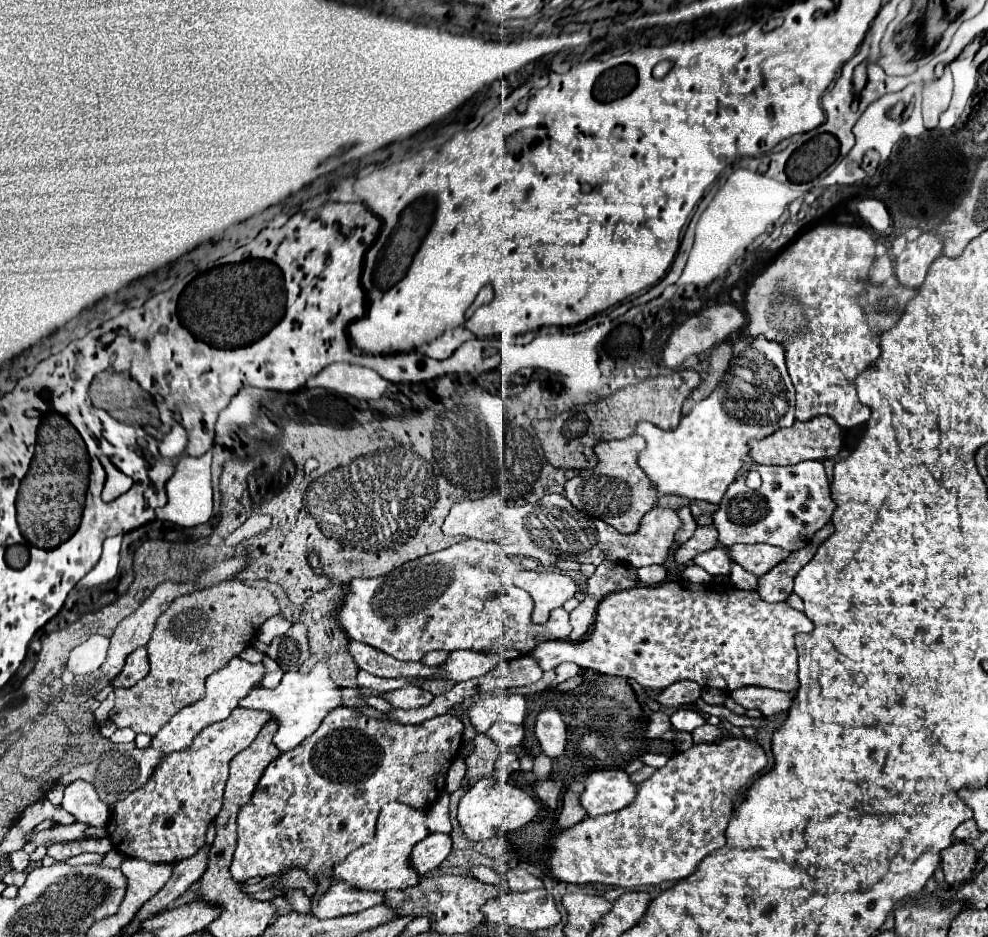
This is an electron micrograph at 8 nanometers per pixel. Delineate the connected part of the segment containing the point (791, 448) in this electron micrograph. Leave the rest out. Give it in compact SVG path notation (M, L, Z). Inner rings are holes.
M817 415L811 421L795 421L795 425L787 429L779 429L773 435L761 439L761 441L751 441L751 459L759 465L795 465L799 461L825 461L831 459L839 453L841 449L841 427L827 415Z

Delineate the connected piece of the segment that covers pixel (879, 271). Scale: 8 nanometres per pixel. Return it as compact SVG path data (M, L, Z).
M883 255L883 257L875 259L875 263L873 263L871 271L869 271L871 283L881 285L881 283L885 283L891 275L893 275L893 261L891 261L891 257L889 257L889 255Z

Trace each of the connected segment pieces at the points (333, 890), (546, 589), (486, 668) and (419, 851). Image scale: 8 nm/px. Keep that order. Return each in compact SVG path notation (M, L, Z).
M331 883L329 889L319 897L311 897L311 913L319 919L333 919L341 915L353 915L383 901L383 893L359 891L345 887L343 883Z
M521 569L515 573L513 583L515 587L525 589L535 603L531 615L533 623L545 623L549 619L549 613L561 607L577 591L575 581L563 573L537 573Z
M451 651L445 663L441 665L439 679L461 683L481 675L487 675L499 665L501 657L495 653L479 653L479 651Z
M429 833L423 841L419 841L413 847L409 863L419 875L427 875L435 867L439 867L449 853L451 853L451 837L443 833Z

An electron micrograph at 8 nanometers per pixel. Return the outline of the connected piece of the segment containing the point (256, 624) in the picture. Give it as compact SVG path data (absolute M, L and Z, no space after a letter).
M239 579L221 581L213 587L177 597L157 619L147 643L151 671L135 687L115 689L117 703L109 719L119 729L129 727L135 733L157 735L177 711L203 699L205 679L249 647L259 627L277 613L279 603L267 589L249 587Z

